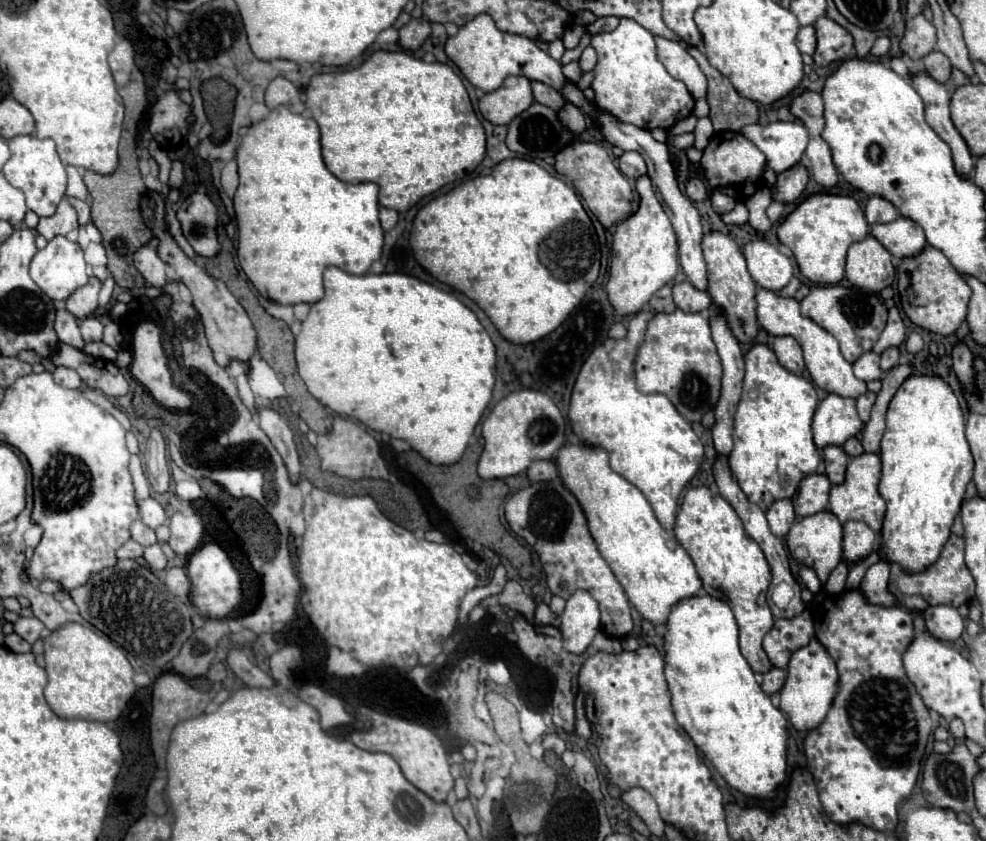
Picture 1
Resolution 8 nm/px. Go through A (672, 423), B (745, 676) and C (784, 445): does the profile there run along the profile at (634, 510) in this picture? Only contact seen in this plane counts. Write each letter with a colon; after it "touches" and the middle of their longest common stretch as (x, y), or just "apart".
A: touches (626, 480)
B: touches (676, 604)
C: apart

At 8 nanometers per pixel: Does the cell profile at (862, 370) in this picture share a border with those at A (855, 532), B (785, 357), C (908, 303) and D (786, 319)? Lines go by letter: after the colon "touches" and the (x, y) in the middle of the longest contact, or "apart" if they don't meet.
A: apart
B: apart
C: apart
D: touches (856, 376)

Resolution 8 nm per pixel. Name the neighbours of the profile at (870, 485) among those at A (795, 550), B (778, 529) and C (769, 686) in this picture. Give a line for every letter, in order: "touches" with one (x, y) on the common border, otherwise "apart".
A: touches (835, 516)
B: apart
C: apart

